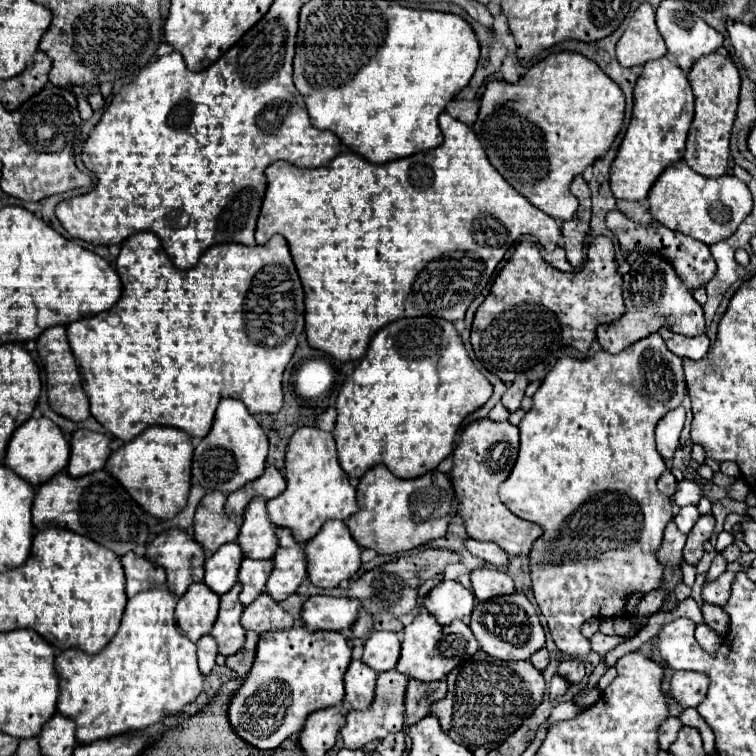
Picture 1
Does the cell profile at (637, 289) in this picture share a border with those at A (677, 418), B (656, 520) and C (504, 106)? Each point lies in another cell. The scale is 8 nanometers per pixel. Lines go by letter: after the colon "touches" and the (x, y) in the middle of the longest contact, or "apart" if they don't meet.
A: apart
B: touches (628, 345)
C: apart

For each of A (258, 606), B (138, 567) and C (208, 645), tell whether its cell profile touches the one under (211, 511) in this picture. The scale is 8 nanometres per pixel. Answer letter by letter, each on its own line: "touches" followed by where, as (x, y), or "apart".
A: apart
B: apart
C: apart

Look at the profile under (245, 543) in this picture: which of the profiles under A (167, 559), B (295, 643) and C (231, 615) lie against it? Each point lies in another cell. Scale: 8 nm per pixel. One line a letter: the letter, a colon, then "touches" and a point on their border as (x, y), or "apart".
A: apart
B: apart
C: apart

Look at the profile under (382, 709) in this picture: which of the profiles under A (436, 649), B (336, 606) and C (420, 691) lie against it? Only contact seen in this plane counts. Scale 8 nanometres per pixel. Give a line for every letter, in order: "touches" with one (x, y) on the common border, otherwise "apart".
A: touches (403, 673)
B: apart
C: touches (404, 703)

